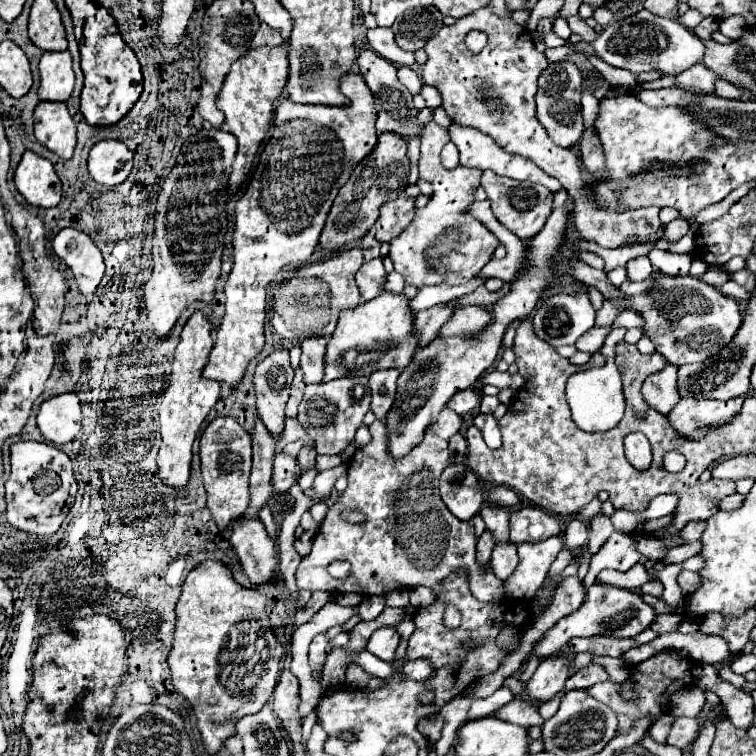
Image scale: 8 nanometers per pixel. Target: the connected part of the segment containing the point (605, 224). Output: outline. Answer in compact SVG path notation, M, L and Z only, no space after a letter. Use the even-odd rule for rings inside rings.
M490 8L476 10L456 20L456 24L444 26L432 40L428 40L424 50L428 52L428 62L422 70L424 84L434 86L442 94L442 108L452 118L452 122L460 126L472 126L488 134L506 152L526 156L534 160L544 172L558 178L574 200L574 222L584 240L592 240L604 248L618 248L624 246L630 236L648 240L654 238L654 234L662 228L658 218L660 208L656 206L622 212L602 208L598 204L596 192L592 192L590 176L586 178L582 170L578 152L560 148L548 138L544 126L536 120L534 108L538 78L548 62L544 54L534 48L530 32L512 20L510 10L506 16L496 16ZM472 30L488 34L488 44L480 54L472 54L464 44L466 34Z

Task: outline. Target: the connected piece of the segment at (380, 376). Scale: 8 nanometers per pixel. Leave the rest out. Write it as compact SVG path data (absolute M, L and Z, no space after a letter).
M378 370L370 376L372 412L378 420L384 420L384 416L390 412L390 408L394 404L398 376L400 376L398 370Z

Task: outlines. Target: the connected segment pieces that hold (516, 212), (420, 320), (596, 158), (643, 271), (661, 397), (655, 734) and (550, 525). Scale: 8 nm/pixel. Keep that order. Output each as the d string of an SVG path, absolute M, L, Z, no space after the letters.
M486 170L482 174L482 188L486 190L488 198L492 200L494 216L502 222L502 226L506 226L510 232L514 232L520 240L530 240L532 236L536 236L544 228L544 224L552 212L554 194L548 188L544 188L542 184L502 178L502 176L494 174L492 170Z
M452 302L436 304L432 308L416 312L414 328L416 328L416 336L420 340L420 348L436 338L436 328L440 328L440 324L444 324L444 320L448 320L448 316L452 312L454 312L454 304Z
M586 128L582 142L580 142L580 154L582 154L582 162L584 166L594 174L596 182L606 180L606 164L604 164L604 150L600 144L600 138L596 134L594 128Z
M640 256L640 258L634 258L626 264L626 270L628 270L628 280L632 282L642 282L646 278L650 278L652 274L652 264L646 256Z
M668 364L664 370L646 378L642 386L642 394L648 406L656 408L662 414L670 414L674 404L680 400L676 392L676 376L678 376L678 368Z
M664 714L660 720L656 720L656 724L650 728L650 734L652 734L652 738L656 740L656 742L666 742L666 736L668 736L668 732L670 732L670 724L672 724L672 720L674 720L674 716L670 716L670 714Z
M526 506L510 516L510 540L520 542L542 542L550 536L560 534L560 522L542 508Z

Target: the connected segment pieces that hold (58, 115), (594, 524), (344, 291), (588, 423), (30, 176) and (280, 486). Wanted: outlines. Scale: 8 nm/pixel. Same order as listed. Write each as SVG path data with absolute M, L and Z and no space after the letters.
M40 102L34 110L34 134L40 144L60 158L72 158L76 146L76 124L66 104Z
M596 514L590 520L590 538L588 538L590 554L596 554L602 548L602 544L608 540L608 536L612 536L612 532L614 532L614 526L612 526L610 518Z
M352 248L324 262L302 266L304 276L312 276L312 280L324 280L324 284L328 284L328 312L332 312L332 320L328 320L328 328L324 328L326 338L332 336L340 312L344 308L356 308L362 302L354 280L362 264L362 250Z
M614 328L610 332L610 336L606 338L606 342L600 350L606 356L606 366L580 371L570 376L567 381L565 394L568 404L570 404L572 420L584 432L610 430L622 420L626 400L624 400L624 392L622 392L622 376L614 364L614 356L616 356L616 344L624 340L624 334L626 334L626 328Z
M30 150L24 152L16 168L14 184L18 192L34 206L50 208L62 198L62 182L56 176L54 166Z
M284 452L276 456L276 460L274 460L274 478L272 478L272 484L274 484L276 492L286 494L290 490L290 486L296 484L300 474L302 474L302 468L300 468L300 464L294 456L284 454Z

